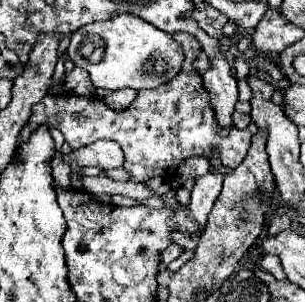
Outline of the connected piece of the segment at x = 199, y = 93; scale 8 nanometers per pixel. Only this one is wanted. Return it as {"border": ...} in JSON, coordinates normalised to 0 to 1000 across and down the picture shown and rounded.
{"border":[[[570,106],[564,126],[603,166],[603,212],[590,245],[544,278],[505,298],[459,298],[446,331],[413,364],[367,364],[321,318],[243,318],[223,305],[197,318],[151,311],[138,338],[111,344],[105,384],[66,457],[85,457],[111,424],[151,411],[190,424],[236,490],[282,483],[328,457],[374,464],[407,503],[407,563],[426,576],[433,603],[485,603],[511,583],[564,603],[590,536],[630,517],[682,523],[695,483],[721,497],[721,530],[734,550],[774,556],[807,523],[826,444],[820,430],[761,424],[748,457],[715,450],[715,411],[702,411],[702,371],[689,371],[662,245],[636,225],[636,199],[662,172],[656,139],[610,106]]]}

